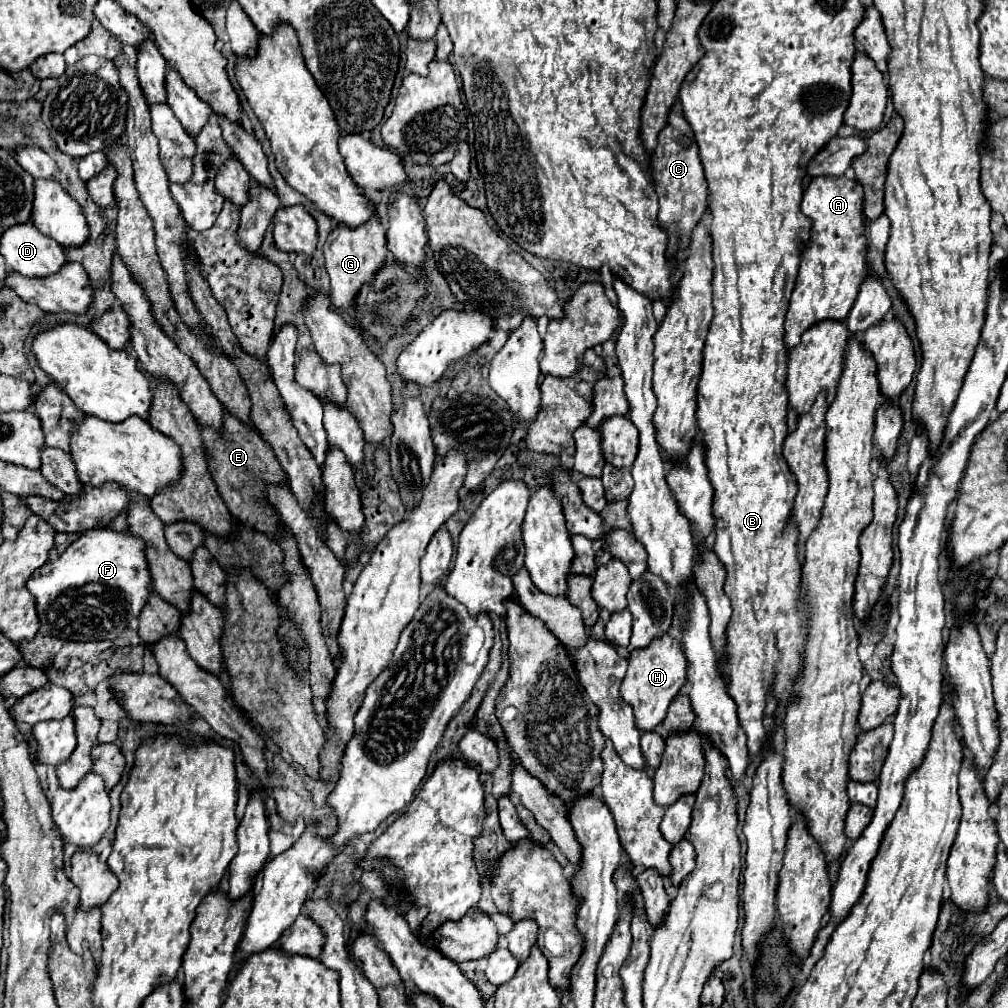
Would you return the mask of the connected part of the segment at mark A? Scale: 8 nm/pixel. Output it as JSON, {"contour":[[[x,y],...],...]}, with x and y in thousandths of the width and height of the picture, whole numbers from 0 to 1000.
{"contour":[[[850,134],[844,136],[828,136],[818,148],[803,162],[801,172],[809,176],[799,188],[799,195],[795,201],[795,209],[807,219],[805,239],[795,253],[791,283],[785,293],[783,311],[779,316],[779,340],[781,344],[789,344],[805,322],[816,316],[840,316],[848,293],[852,291],[856,275],[862,273],[860,262],[860,237],[856,214],[857,190],[852,180],[832,176],[844,166],[844,160],[860,150],[860,140]]]}

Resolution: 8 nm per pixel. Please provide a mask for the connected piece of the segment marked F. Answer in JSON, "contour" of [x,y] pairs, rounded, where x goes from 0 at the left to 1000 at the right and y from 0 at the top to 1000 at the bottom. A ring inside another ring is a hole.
{"contour":[[[94,523],[84,527],[76,537],[72,537],[57,557],[47,557],[39,563],[27,576],[27,584],[37,594],[37,606],[43,626],[51,626],[55,632],[68,634],[114,634],[122,624],[138,612],[140,604],[146,600],[150,588],[150,568],[144,553],[144,539],[138,533],[130,533],[126,527],[116,529],[106,523]]]}

